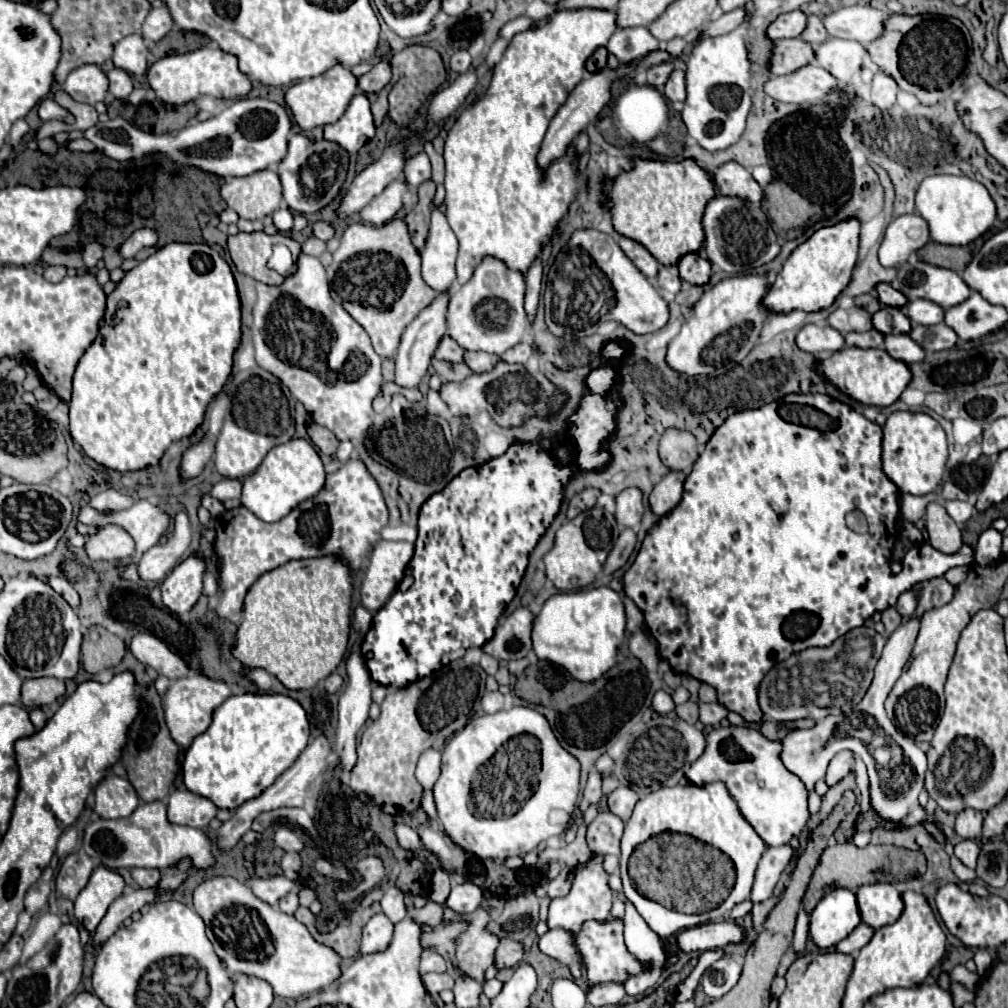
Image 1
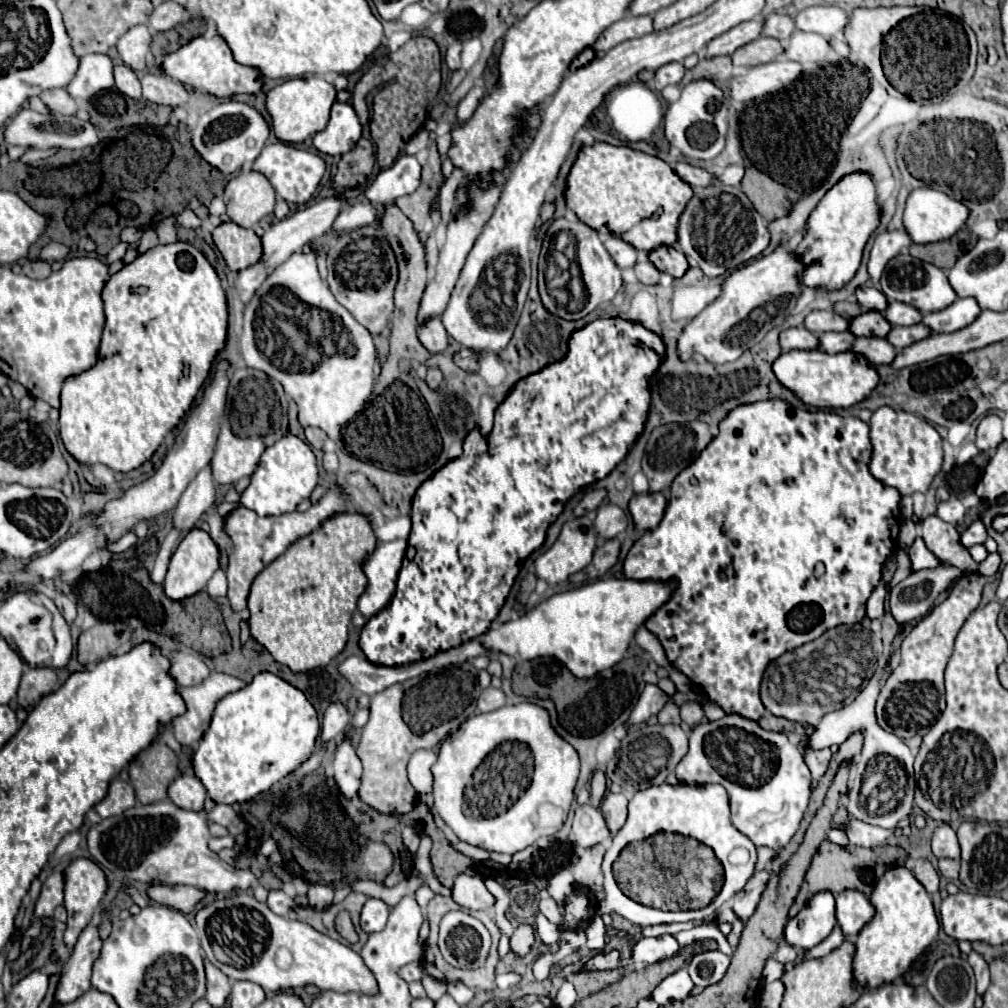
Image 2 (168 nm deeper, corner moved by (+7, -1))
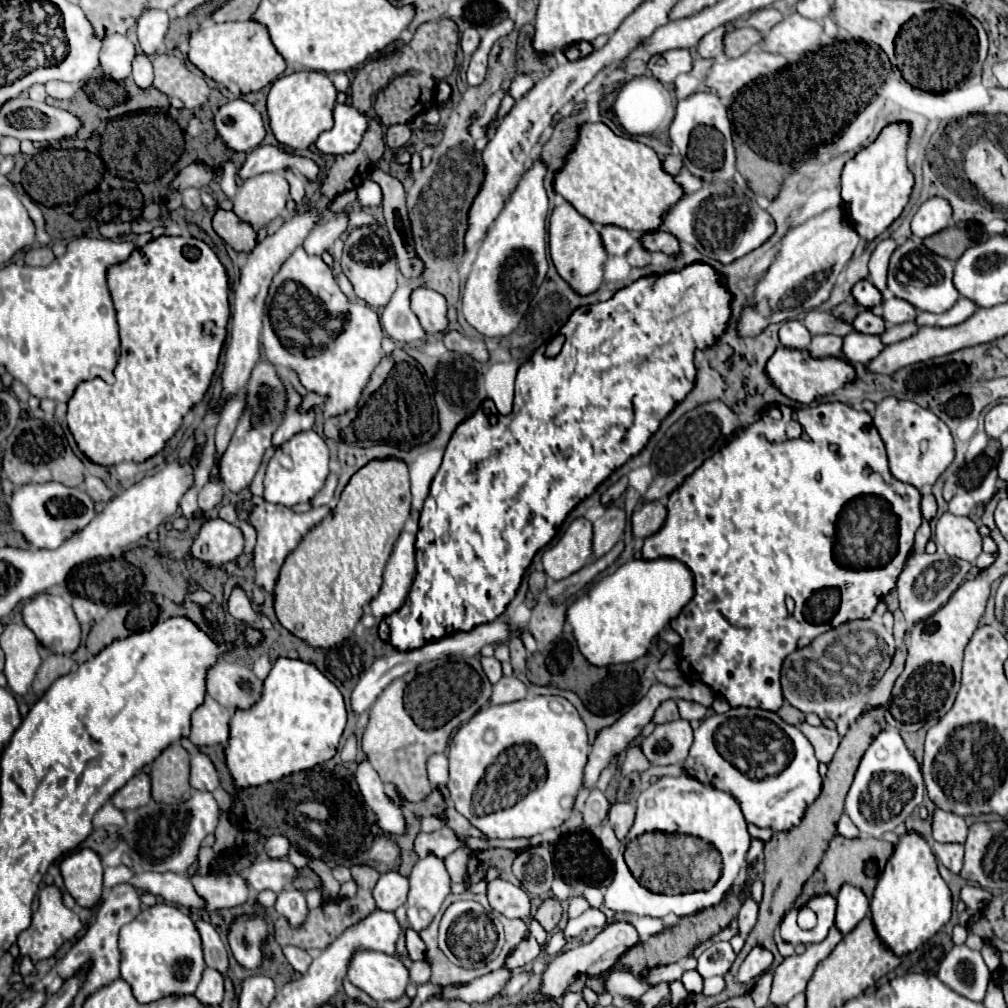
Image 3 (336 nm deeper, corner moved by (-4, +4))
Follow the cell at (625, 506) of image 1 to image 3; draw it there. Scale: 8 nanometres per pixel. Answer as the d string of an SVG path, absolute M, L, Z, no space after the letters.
M608 506L606 514L594 520L594 556L604 556L620 540L626 528L626 512L618 506Z

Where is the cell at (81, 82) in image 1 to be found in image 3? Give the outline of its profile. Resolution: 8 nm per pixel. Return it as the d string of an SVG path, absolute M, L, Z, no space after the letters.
M114 34L102 42L100 70L112 80L124 80L130 76L130 64L136 56L136 48L130 38Z

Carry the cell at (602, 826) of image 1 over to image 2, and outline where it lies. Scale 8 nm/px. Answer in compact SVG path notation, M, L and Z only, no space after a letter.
M579 805L573 817L573 835L579 847L591 847L597 843L609 843L611 833L605 825L601 811L593 805Z

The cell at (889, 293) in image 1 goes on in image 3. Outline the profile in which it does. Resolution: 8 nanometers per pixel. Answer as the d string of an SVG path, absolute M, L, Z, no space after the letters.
M860 280L852 288L852 296L864 308L874 308L874 306L880 306L882 304L882 292L870 280Z

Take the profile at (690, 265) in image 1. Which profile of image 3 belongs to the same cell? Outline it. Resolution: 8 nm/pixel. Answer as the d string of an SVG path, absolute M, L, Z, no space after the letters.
M658 230L656 234L644 234L644 248L650 252L664 252L668 256L678 256L680 254L680 242L676 236Z

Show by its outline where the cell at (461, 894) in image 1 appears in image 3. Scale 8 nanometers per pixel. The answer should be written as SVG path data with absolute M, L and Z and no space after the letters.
M500 878L490 880L486 884L488 902L496 912L500 912L506 918L526 918L530 914L530 898L522 888Z

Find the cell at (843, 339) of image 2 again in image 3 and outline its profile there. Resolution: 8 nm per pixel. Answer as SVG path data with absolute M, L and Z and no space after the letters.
M818 334L812 338L812 344L808 352L816 358L826 358L826 356L836 356L842 352L842 338L834 334Z

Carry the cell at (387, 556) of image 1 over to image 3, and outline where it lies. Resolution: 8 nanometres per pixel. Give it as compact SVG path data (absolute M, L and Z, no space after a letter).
M402 532L398 542L394 544L394 550L390 554L390 560L384 568L384 582L378 592L378 596L370 602L372 614L380 620L392 612L396 612L412 586L414 574L416 574L416 562L414 562L414 542L416 536Z

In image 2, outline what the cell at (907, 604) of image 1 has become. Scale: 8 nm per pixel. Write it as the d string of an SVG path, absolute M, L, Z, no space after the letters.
M941 563L935 569L913 571L907 579L891 589L891 615L899 625L921 619L929 613L933 603L953 587L963 573L957 567Z

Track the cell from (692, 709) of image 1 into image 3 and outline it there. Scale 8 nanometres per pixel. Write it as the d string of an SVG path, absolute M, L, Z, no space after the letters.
M668 700L664 702L656 714L654 714L654 722L656 724L666 724L666 722L672 722L672 720L678 720L680 714L678 714L678 704L674 700Z

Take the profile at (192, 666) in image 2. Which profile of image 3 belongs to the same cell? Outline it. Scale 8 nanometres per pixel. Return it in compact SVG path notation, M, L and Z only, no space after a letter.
M220 658L206 672L206 692L222 706L248 708L260 698L262 680L248 666Z

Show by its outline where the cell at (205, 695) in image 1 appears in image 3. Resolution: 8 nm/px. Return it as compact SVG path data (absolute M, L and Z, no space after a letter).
M206 694L204 704L192 714L192 732L190 740L194 746L214 746L228 740L228 722L230 710L218 704L210 694Z

